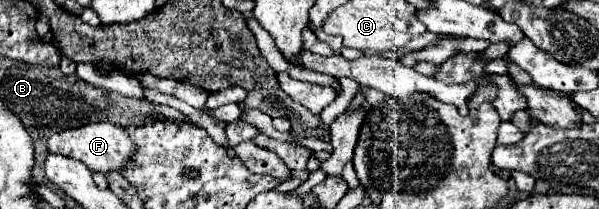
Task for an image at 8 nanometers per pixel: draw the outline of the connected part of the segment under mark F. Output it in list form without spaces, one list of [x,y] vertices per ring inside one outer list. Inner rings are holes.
[[[95,122],[95,124],[75,128],[75,130],[65,130],[65,132],[53,134],[47,140],[47,150],[75,158],[75,160],[81,160],[91,172],[109,174],[115,170],[121,172],[123,164],[127,166],[127,162],[131,162],[131,158],[135,154],[135,144],[121,126],[115,126],[111,122]]]

